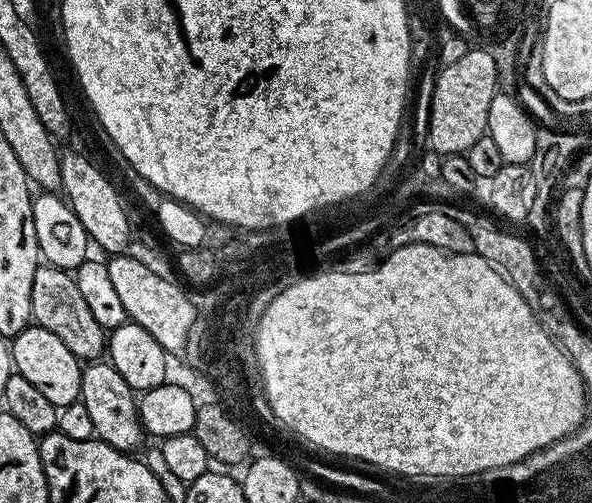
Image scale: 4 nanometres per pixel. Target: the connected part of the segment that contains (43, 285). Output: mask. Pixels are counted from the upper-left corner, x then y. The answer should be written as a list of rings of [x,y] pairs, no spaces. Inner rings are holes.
[[[41,265],[34,273],[34,285],[30,285],[30,305],[32,306],[32,323],[46,329],[70,349],[81,361],[96,361],[106,351],[106,328],[94,321],[90,308],[82,298],[75,278],[60,267]]]

